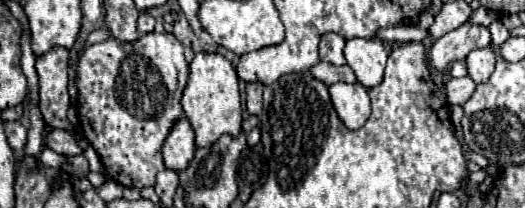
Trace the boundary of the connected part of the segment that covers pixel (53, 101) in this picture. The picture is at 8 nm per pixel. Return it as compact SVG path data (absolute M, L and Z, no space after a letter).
M54 46L50 52L36 58L36 72L40 78L40 112L42 118L54 126L72 132L74 126L66 118L70 104L68 96L68 48Z

